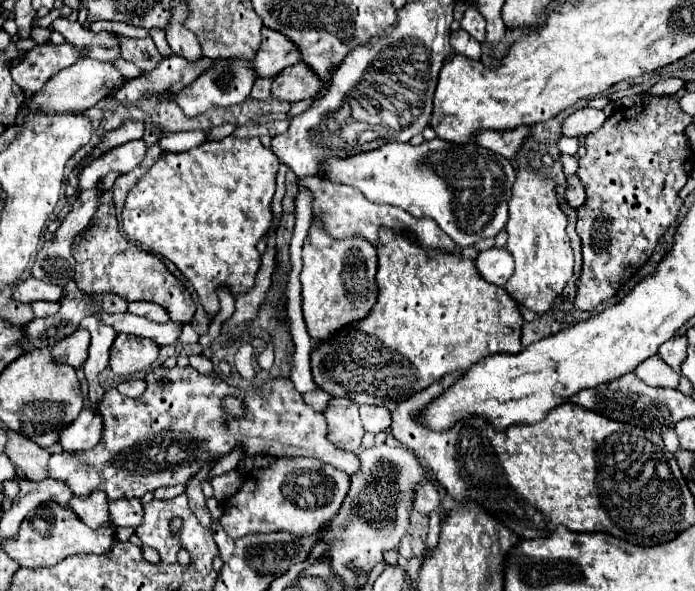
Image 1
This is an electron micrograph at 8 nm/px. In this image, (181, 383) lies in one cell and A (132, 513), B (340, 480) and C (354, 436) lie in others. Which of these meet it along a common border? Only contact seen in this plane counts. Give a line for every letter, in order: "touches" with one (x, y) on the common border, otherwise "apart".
A: touches (124, 498)
B: touches (317, 459)
C: touches (331, 441)

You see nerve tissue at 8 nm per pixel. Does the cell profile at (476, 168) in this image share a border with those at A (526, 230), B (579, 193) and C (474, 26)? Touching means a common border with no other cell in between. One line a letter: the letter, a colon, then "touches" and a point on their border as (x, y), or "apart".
A: touches (510, 197)
B: apart
C: apart

